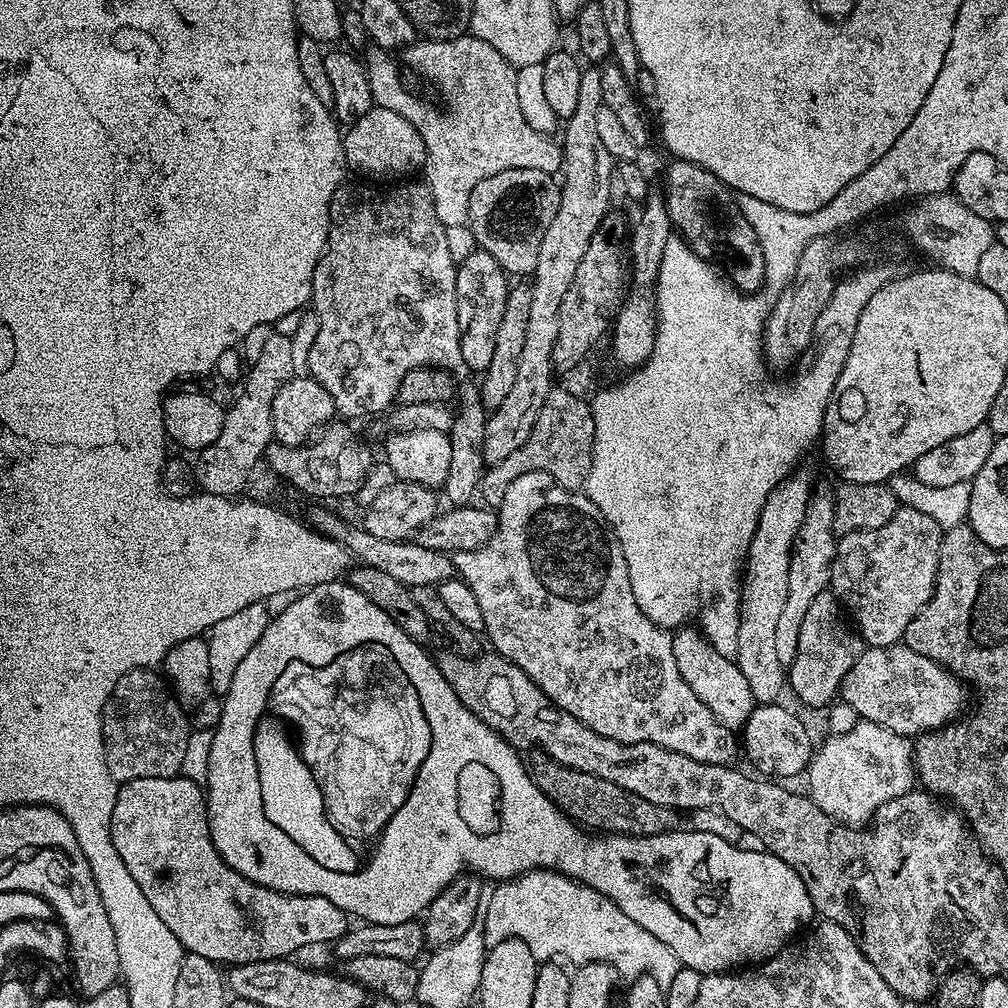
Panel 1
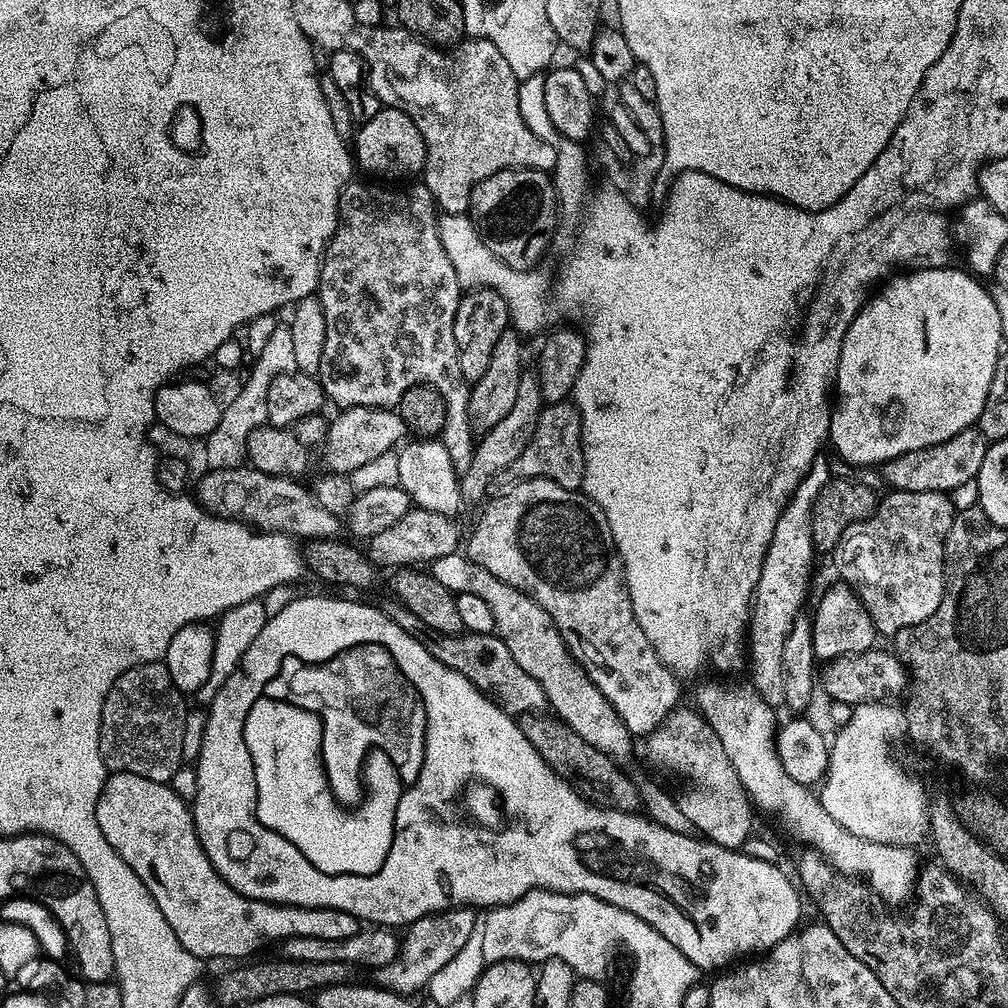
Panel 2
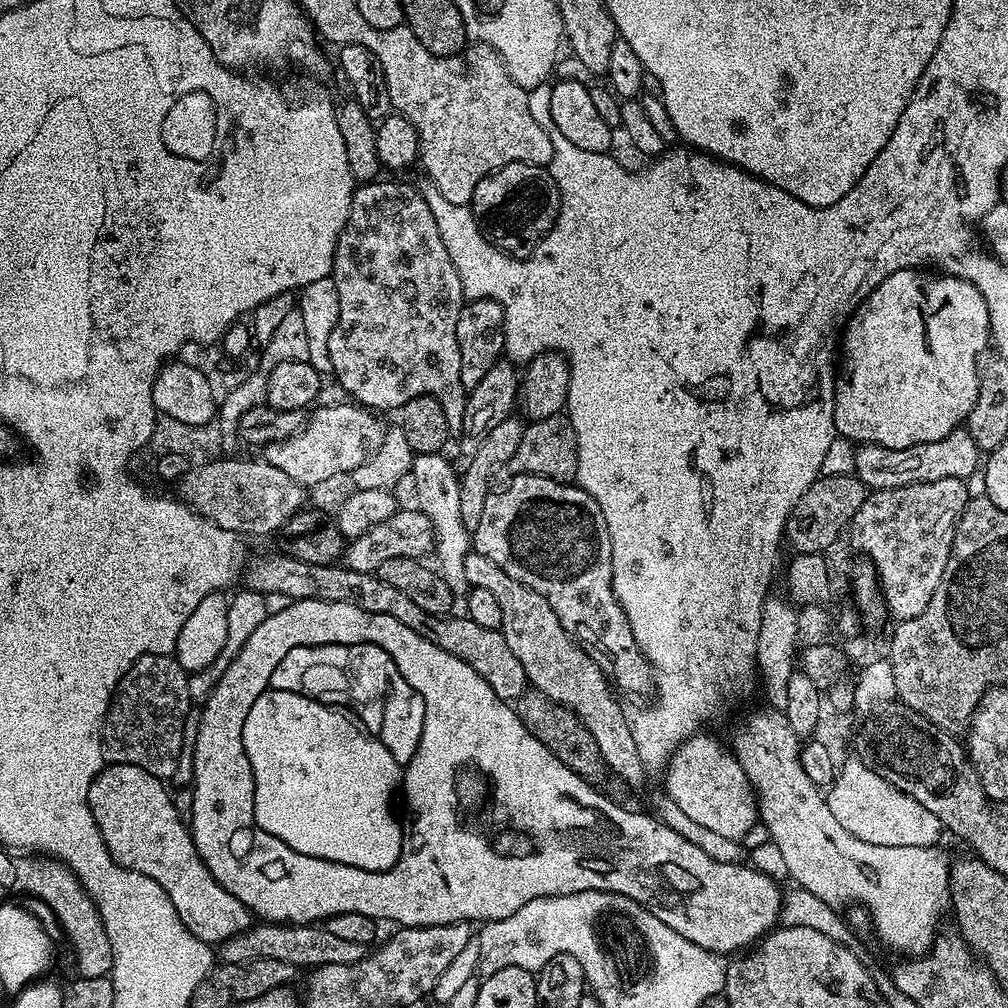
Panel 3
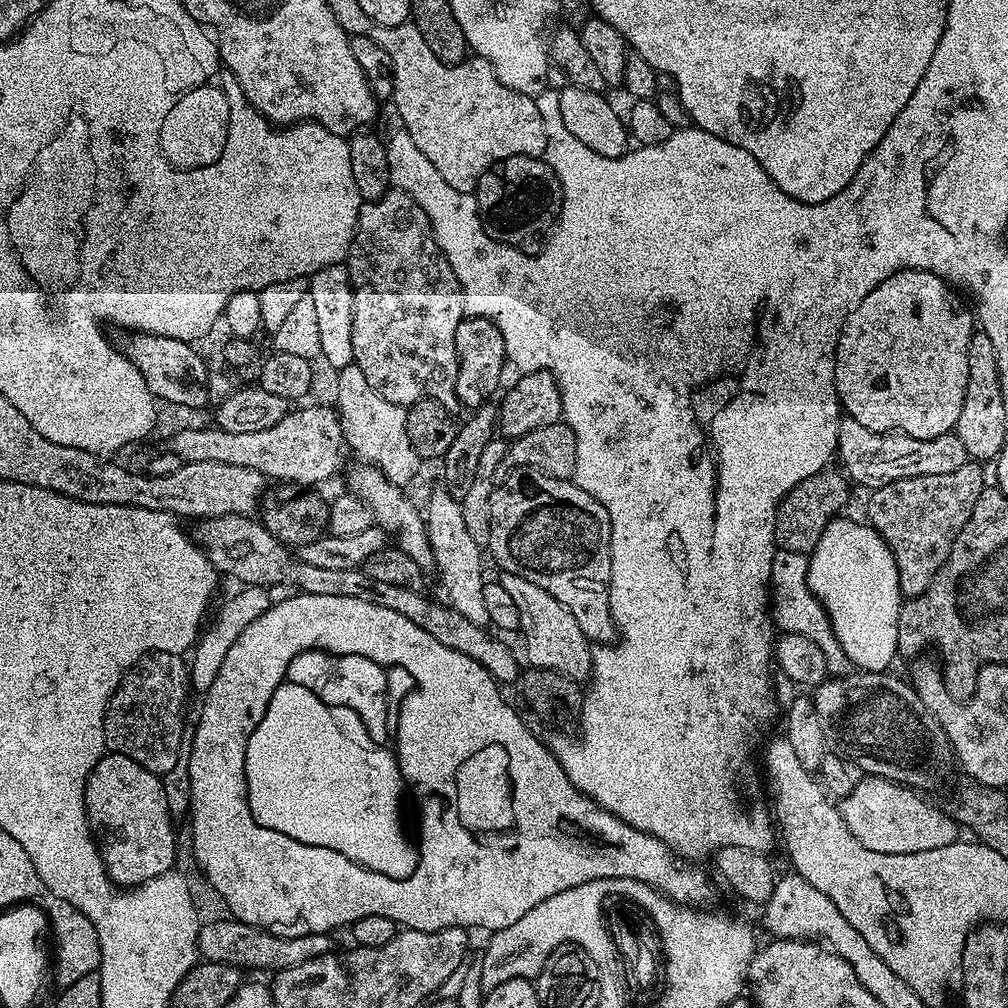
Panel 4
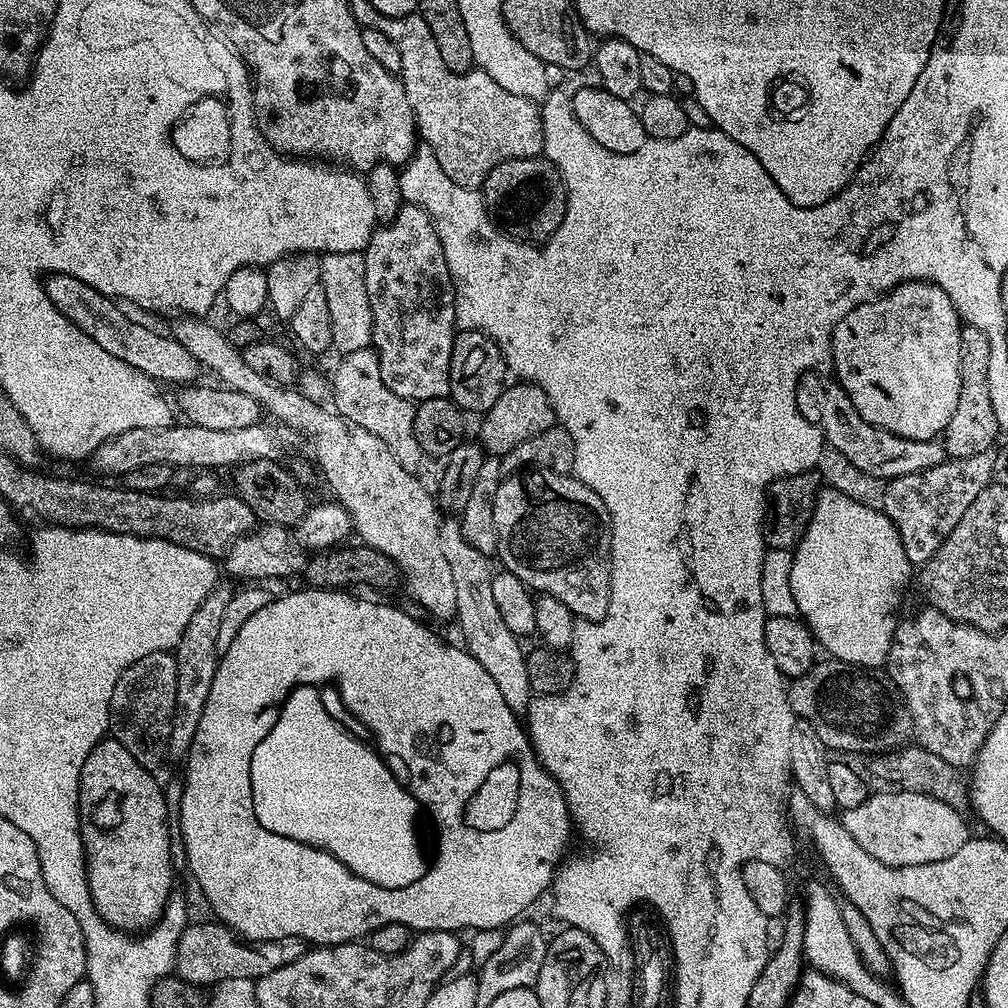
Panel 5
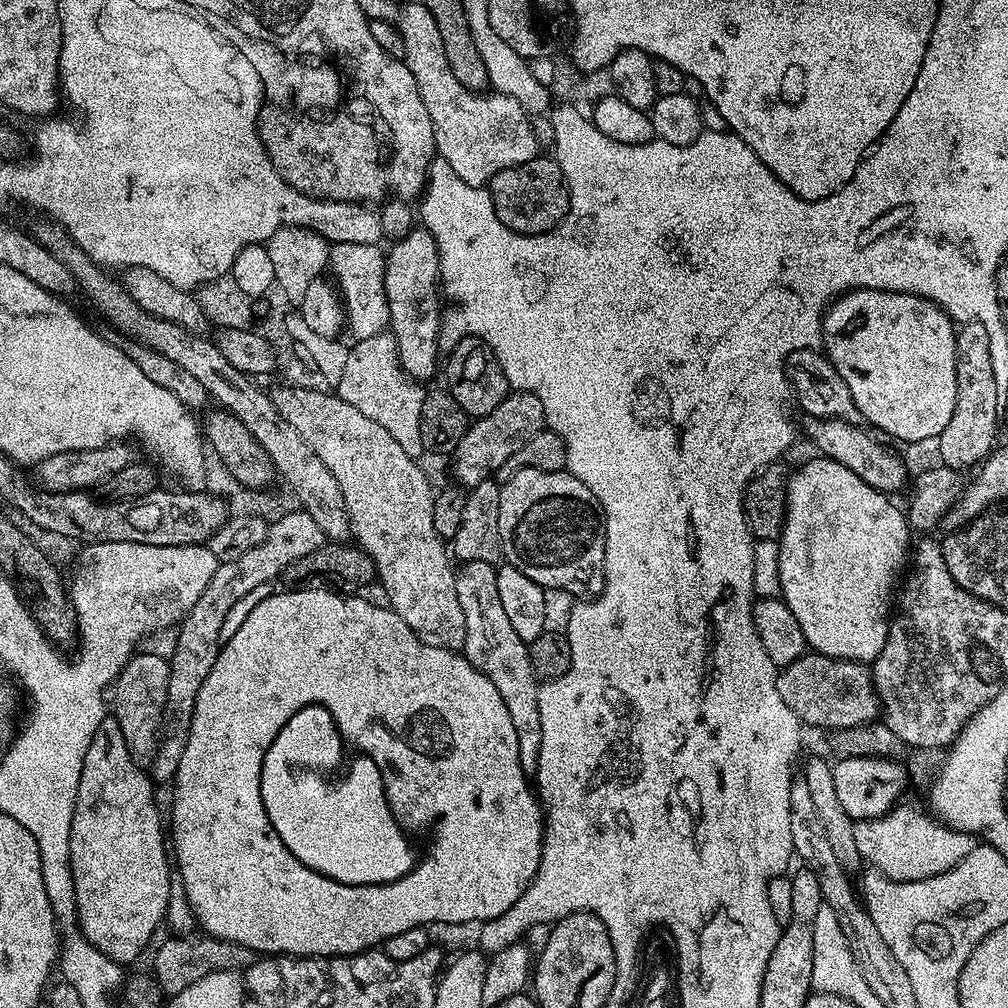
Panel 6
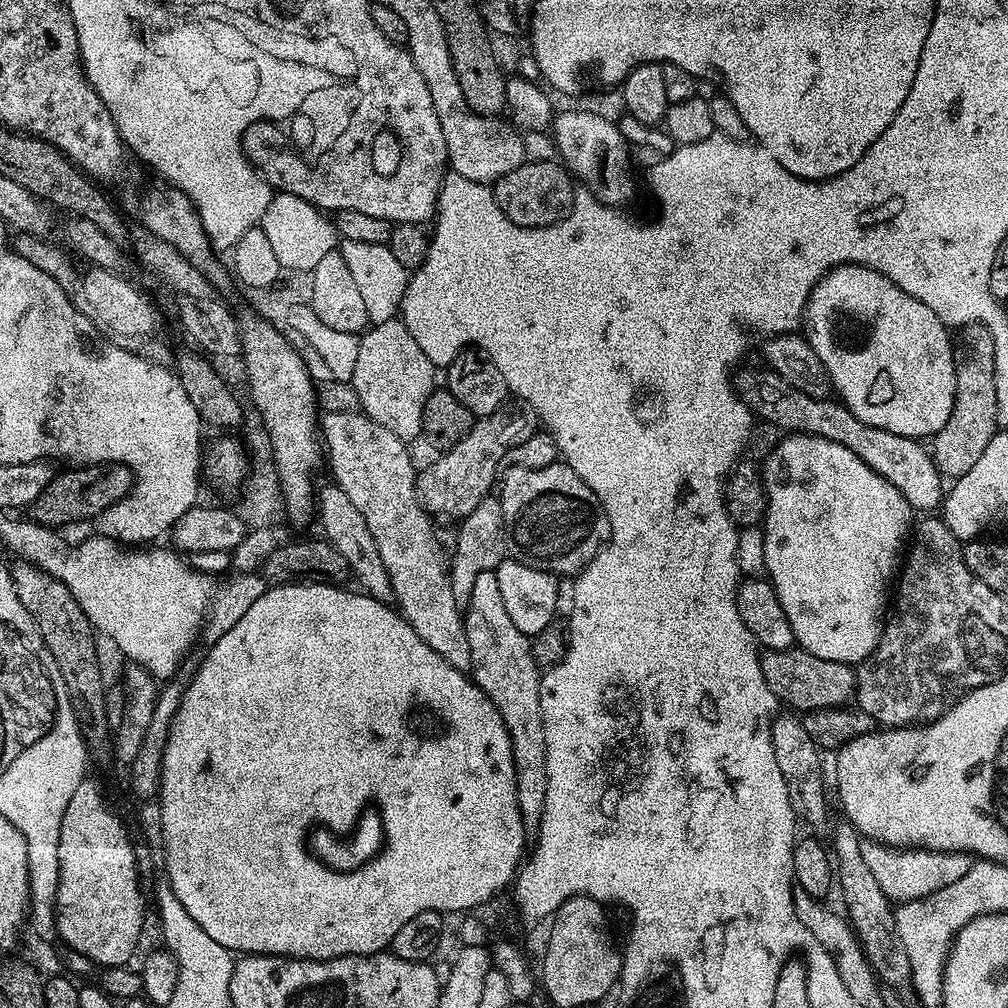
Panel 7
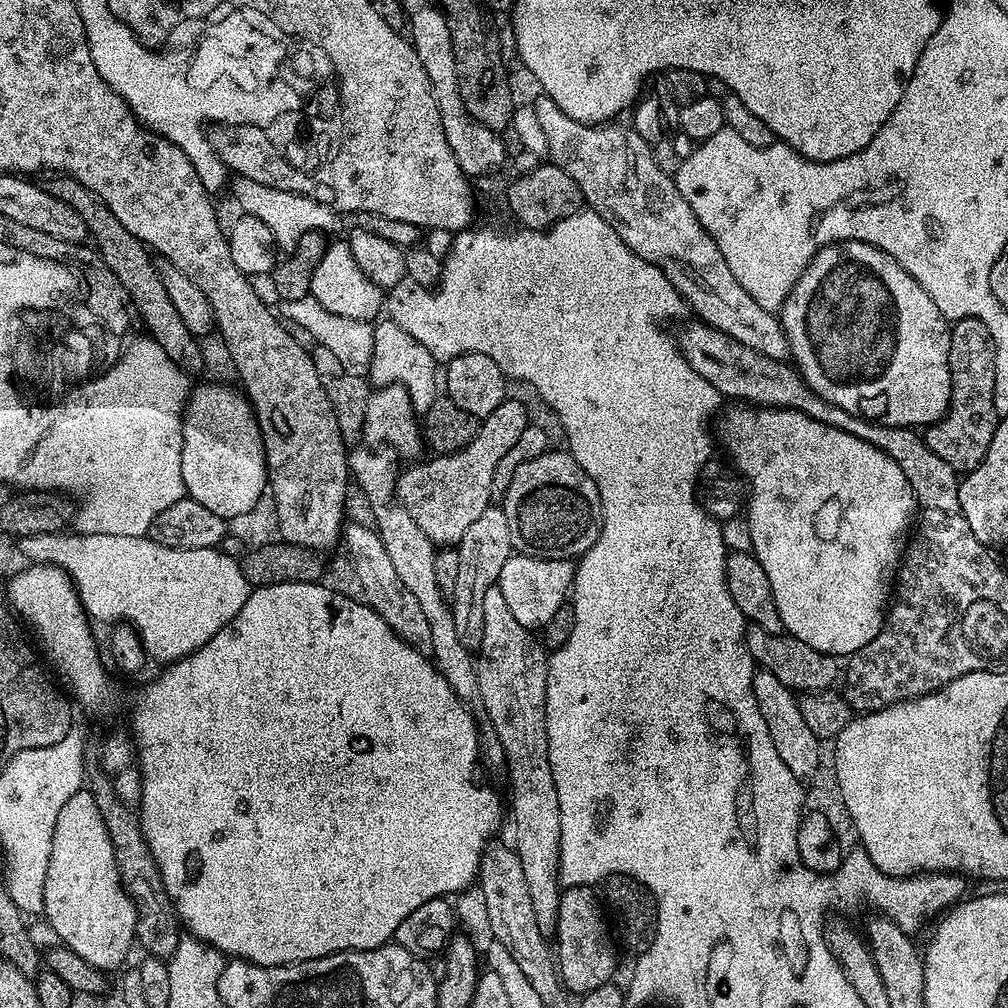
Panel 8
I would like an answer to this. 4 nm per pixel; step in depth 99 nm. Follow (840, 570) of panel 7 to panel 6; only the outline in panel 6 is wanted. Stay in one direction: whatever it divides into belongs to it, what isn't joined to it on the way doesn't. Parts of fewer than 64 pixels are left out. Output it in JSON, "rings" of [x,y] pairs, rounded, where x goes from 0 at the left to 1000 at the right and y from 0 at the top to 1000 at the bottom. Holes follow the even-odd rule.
{"rings":[[[811,451],[809,455],[800,457],[790,469],[787,467],[782,474],[782,501],[780,502],[780,510],[778,511],[778,525],[772,533],[774,542],[772,546],[772,573],[775,574],[774,591],[778,599],[784,601],[784,609],[788,609],[788,613],[792,613],[792,621],[796,621],[796,629],[800,629],[800,637],[805,646],[814,647],[817,651],[831,653],[832,655],[864,657],[871,653],[875,641],[879,641],[881,620],[883,618],[883,603],[881,607],[881,598],[884,595],[886,598],[887,584],[890,582],[895,568],[898,566],[899,553],[903,548],[903,540],[901,544],[902,517],[898,505],[896,503],[892,504],[885,497],[888,495],[883,494],[882,489],[872,488],[867,482],[855,478],[855,474],[851,474],[851,470],[847,470],[847,466],[839,466],[839,462],[835,462],[835,458],[820,456],[815,451]]]}

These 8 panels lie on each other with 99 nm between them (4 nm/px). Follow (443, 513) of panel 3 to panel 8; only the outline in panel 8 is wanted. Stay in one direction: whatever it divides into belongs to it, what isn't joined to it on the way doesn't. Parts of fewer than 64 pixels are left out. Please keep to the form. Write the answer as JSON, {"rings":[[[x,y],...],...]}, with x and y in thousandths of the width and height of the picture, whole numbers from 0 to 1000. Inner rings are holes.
{"rings":[[[489,581],[482,585],[478,592],[478,637],[471,652],[472,668],[474,669],[474,685],[476,686],[476,698],[480,706],[484,709],[483,717],[494,728],[498,736],[500,745],[500,756],[502,767],[504,766],[504,778],[508,781],[508,817],[512,820],[512,834],[510,840],[514,851],[518,855],[518,867],[522,867],[522,880],[526,883],[526,891],[530,895],[530,911],[534,915],[534,923],[541,931],[547,930],[552,924],[552,904],[556,898],[556,886],[558,878],[556,876],[556,809],[554,808],[554,784],[550,784],[550,768],[546,768],[546,752],[544,751],[544,733],[542,732],[542,677],[544,676],[544,651],[538,642],[537,636],[532,635],[527,626],[518,621],[518,617],[510,614],[510,609],[506,609],[506,601],[502,593],[498,590],[495,581]]]}

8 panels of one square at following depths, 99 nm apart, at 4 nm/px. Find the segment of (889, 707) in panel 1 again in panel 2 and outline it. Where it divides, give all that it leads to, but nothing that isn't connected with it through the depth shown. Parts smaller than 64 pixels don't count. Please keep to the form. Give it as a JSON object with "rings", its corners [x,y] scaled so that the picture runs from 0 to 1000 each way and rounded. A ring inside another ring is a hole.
{"rings":[[[876,641],[861,643],[857,647],[844,647],[838,651],[832,651],[820,656],[813,668],[812,675],[815,680],[815,687],[817,683],[818,688],[822,690],[822,695],[841,697],[846,700],[858,697],[864,693],[877,696],[882,692],[889,692],[885,690],[895,689],[894,691],[896,691],[903,683],[903,668],[899,660],[894,657],[893,652],[889,650],[888,646],[881,644],[880,647]]]}

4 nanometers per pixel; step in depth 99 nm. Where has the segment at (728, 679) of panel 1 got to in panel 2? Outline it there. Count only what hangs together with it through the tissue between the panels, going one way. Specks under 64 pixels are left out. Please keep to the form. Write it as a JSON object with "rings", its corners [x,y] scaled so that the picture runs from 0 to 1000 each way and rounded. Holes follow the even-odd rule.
{"rings":[[[745,678],[740,679],[698,679],[690,687],[689,701],[694,709],[702,715],[706,726],[711,730],[712,735],[716,736],[716,741],[720,744],[720,751],[724,752],[728,764],[731,765],[732,772],[738,780],[740,786],[747,795],[766,805],[772,813],[778,816],[778,821],[790,833],[795,833],[798,839],[809,843],[825,858],[826,861],[839,867],[856,871],[864,881],[882,896],[888,897],[893,889],[901,890],[906,886],[911,872],[911,856],[904,840],[895,837],[876,837],[875,835],[863,835],[859,831],[851,831],[851,827],[843,827],[831,815],[827,815],[824,805],[809,790],[807,783],[801,778],[788,776],[784,768],[780,766],[780,760],[770,751],[770,714],[771,703],[761,698],[754,691]]]}

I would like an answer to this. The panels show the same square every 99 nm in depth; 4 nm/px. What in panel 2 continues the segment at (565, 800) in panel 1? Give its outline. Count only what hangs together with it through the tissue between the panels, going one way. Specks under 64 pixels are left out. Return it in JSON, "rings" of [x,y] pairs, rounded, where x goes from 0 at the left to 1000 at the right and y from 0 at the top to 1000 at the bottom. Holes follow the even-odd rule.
{"rings":[[[525,708],[515,711],[514,717],[518,728],[526,732],[526,740],[536,746],[540,753],[554,769],[563,772],[564,775],[572,776],[574,785],[578,786],[588,798],[600,802],[612,802],[615,806],[631,806],[637,798],[637,786],[631,778],[614,762],[612,755],[601,747],[595,746],[589,740],[582,738],[569,724],[565,724],[559,714],[551,709]]]}

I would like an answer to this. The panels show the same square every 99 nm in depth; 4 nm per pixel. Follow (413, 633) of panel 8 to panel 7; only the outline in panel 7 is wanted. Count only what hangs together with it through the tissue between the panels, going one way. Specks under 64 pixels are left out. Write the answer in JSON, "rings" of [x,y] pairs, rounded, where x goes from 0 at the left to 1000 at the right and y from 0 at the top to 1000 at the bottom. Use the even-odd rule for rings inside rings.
{"rings":[[[324,478],[325,480],[316,481],[313,488],[313,512],[315,520],[317,516],[317,524],[320,535],[331,542],[331,546],[335,546],[335,550],[339,550],[339,554],[343,554],[345,559],[345,566],[351,572],[358,584],[364,590],[369,591],[373,595],[382,597],[390,594],[389,582],[387,581],[387,569],[383,569],[383,562],[379,562],[379,550],[375,550],[375,542],[371,542],[371,530],[367,530],[367,526],[363,523],[363,514],[359,514],[359,510],[351,502],[351,498],[347,498],[347,494],[343,494],[343,486],[339,486],[332,478]]]}

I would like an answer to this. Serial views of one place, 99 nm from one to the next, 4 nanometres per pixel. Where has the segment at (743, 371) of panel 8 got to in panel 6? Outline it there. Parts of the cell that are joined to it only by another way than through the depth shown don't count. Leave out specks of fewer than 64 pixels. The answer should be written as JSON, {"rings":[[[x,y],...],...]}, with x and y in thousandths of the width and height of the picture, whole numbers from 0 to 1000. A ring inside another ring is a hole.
{"rings":[[[798,413],[798,425],[796,421],[796,429],[802,432],[802,437],[811,445],[809,446],[813,451],[817,452],[820,456],[827,458],[835,458],[835,462],[839,462],[839,466],[847,466],[847,470],[851,470],[851,474],[855,474],[855,478],[859,478],[863,482],[870,484],[872,488],[880,488],[882,490],[889,490],[888,488],[896,482],[900,481],[903,476],[901,472],[901,464],[897,461],[897,456],[891,449],[884,449],[877,446],[859,428],[855,427],[850,421],[843,421],[838,417],[816,417],[811,413]]]}

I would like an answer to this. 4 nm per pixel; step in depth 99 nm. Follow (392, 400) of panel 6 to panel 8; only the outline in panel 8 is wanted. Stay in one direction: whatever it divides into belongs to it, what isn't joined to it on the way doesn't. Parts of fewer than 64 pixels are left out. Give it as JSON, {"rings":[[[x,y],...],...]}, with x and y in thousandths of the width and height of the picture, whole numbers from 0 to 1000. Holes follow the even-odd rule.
{"rings":[[[387,316],[376,318],[371,323],[370,333],[370,351],[365,370],[366,378],[372,384],[397,381],[407,391],[409,402],[414,410],[419,411],[425,407],[430,402],[437,387],[435,358],[431,356],[423,343],[412,338],[407,331],[404,331],[403,327]]]}

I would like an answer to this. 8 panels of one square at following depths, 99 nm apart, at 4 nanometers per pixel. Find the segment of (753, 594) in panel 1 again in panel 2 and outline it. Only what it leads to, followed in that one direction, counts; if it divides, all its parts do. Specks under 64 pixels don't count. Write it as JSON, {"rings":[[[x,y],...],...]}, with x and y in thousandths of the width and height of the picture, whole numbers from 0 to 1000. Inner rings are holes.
{"rings":[[[813,447],[806,457],[804,466],[797,472],[796,478],[790,480],[789,488],[777,504],[773,511],[772,518],[768,522],[768,530],[765,531],[764,542],[757,554],[754,563],[752,581],[749,582],[749,589],[746,593],[746,605],[743,611],[742,626],[742,663],[746,665],[746,679],[754,691],[762,699],[772,702],[779,696],[779,669],[776,665],[776,642],[780,637],[780,630],[786,624],[787,617],[795,608],[795,603],[802,583],[804,573],[804,562],[806,552],[809,553],[810,547],[807,542],[807,502],[811,497],[812,490],[821,481],[825,475],[823,469],[823,458],[818,447]]]}

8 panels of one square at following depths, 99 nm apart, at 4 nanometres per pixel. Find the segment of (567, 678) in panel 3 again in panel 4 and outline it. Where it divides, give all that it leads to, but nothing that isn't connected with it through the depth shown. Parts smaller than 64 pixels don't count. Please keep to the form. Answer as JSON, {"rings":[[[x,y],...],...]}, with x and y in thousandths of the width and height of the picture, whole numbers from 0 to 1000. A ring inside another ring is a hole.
{"rings":[[[497,566],[494,571],[496,580],[504,586],[506,593],[510,593],[510,601],[514,601],[516,613],[515,630],[520,630],[520,651],[527,662],[541,663],[552,667],[556,671],[563,671],[564,675],[579,677],[587,669],[588,640],[577,629],[577,621],[569,617],[569,609],[550,589],[538,585],[538,581],[530,581],[520,571],[513,567]]]}

